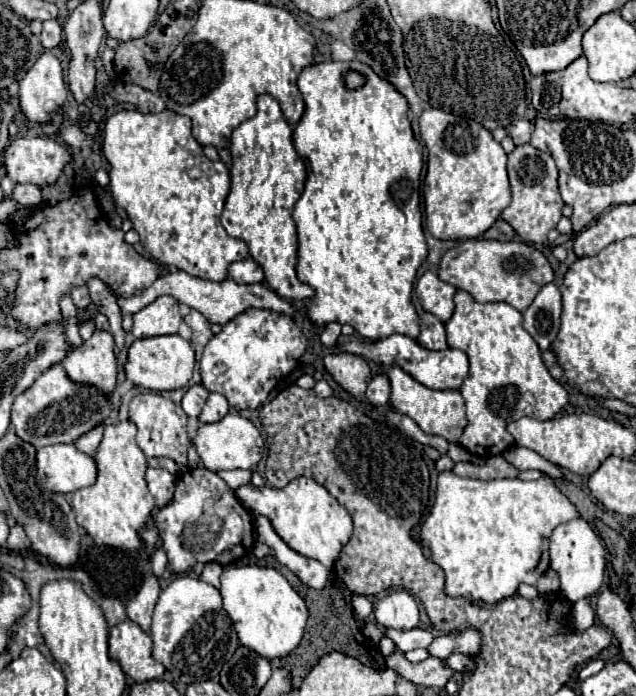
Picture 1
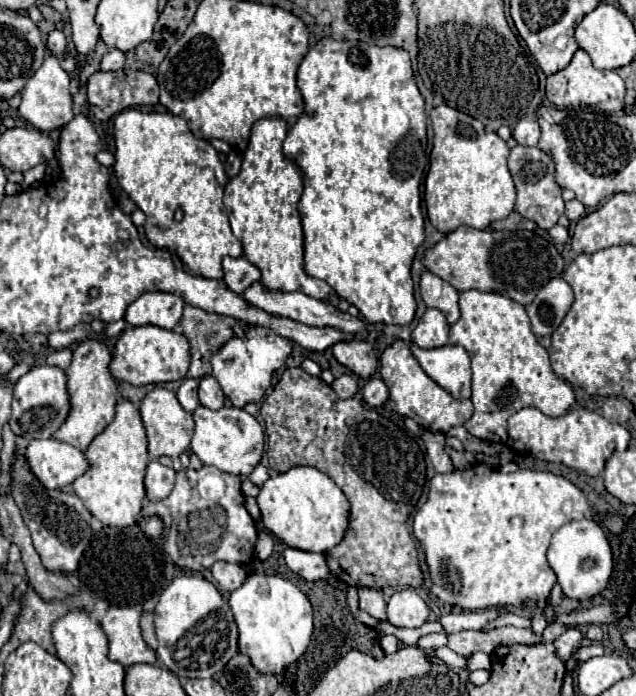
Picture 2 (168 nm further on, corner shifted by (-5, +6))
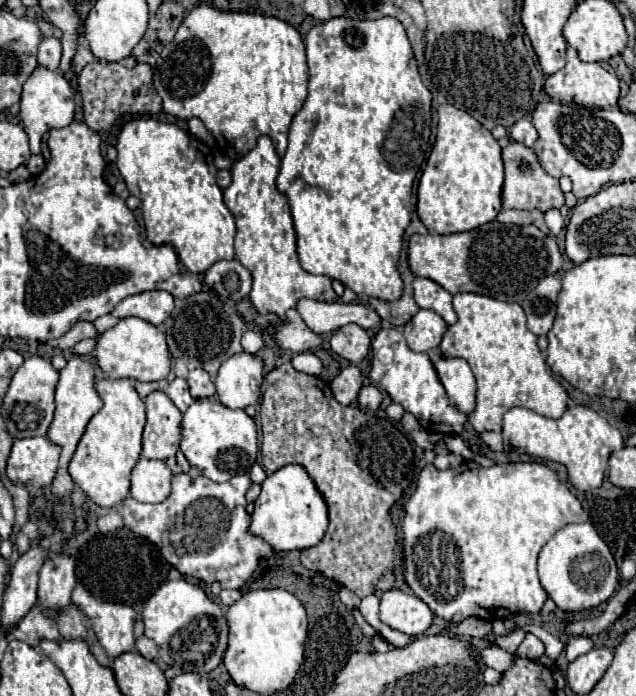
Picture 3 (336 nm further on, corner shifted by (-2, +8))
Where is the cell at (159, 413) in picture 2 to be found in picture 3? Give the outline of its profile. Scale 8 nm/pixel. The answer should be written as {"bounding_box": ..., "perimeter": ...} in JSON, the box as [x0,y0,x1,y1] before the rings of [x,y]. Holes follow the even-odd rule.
{"bounding_box":[142,391,182,457],"perimeter":[[[152,391],[146,399],[146,427],[142,439],[142,457],[174,457],[182,439],[182,413],[162,391]]]}

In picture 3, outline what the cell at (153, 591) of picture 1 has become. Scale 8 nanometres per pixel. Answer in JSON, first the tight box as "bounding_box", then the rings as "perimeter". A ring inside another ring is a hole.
{"bounding_box":[136,635,158,659],"perimeter":[[[146,635],[138,637],[136,649],[138,649],[138,653],[144,655],[146,659],[156,659],[156,657],[158,657],[158,647],[156,647],[156,643],[154,643],[152,639],[148,639]]]}

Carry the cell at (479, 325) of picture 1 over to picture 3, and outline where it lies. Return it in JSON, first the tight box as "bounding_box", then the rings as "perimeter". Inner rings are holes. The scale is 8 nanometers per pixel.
{"bounding_box":[440,293,568,431],"perimeter":[[[458,293],[454,295],[454,311],[458,321],[448,327],[440,351],[450,357],[462,357],[470,363],[476,377],[476,409],[468,415],[468,423],[478,431],[502,431],[502,415],[512,407],[528,407],[544,417],[558,419],[566,411],[568,395],[554,381],[550,367],[536,345],[536,335],[526,327],[524,309],[518,303],[496,301],[486,295]]]}

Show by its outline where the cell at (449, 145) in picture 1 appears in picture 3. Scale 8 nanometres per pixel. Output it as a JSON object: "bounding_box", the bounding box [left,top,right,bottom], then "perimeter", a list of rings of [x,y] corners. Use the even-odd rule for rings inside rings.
{"bounding_box":[418,105,502,235],"perimeter":[[[454,105],[438,107],[438,131],[418,183],[418,217],[432,235],[472,231],[502,211],[502,147],[472,115]]]}

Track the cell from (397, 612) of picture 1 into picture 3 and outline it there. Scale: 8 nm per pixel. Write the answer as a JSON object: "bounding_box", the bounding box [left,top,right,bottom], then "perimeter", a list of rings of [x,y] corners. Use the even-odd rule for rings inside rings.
{"bounding_box":[380,589,432,637],"perimeter":[[[392,589],[380,599],[380,619],[392,629],[418,637],[432,625],[432,611],[416,595]]]}

